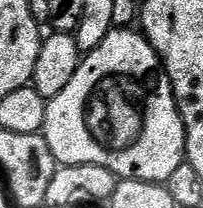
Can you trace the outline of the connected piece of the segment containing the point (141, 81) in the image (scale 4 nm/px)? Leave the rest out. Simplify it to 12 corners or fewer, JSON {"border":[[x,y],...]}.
{"border":[[116,27],[47,100],[59,166],[169,182],[186,128],[150,40]]}

